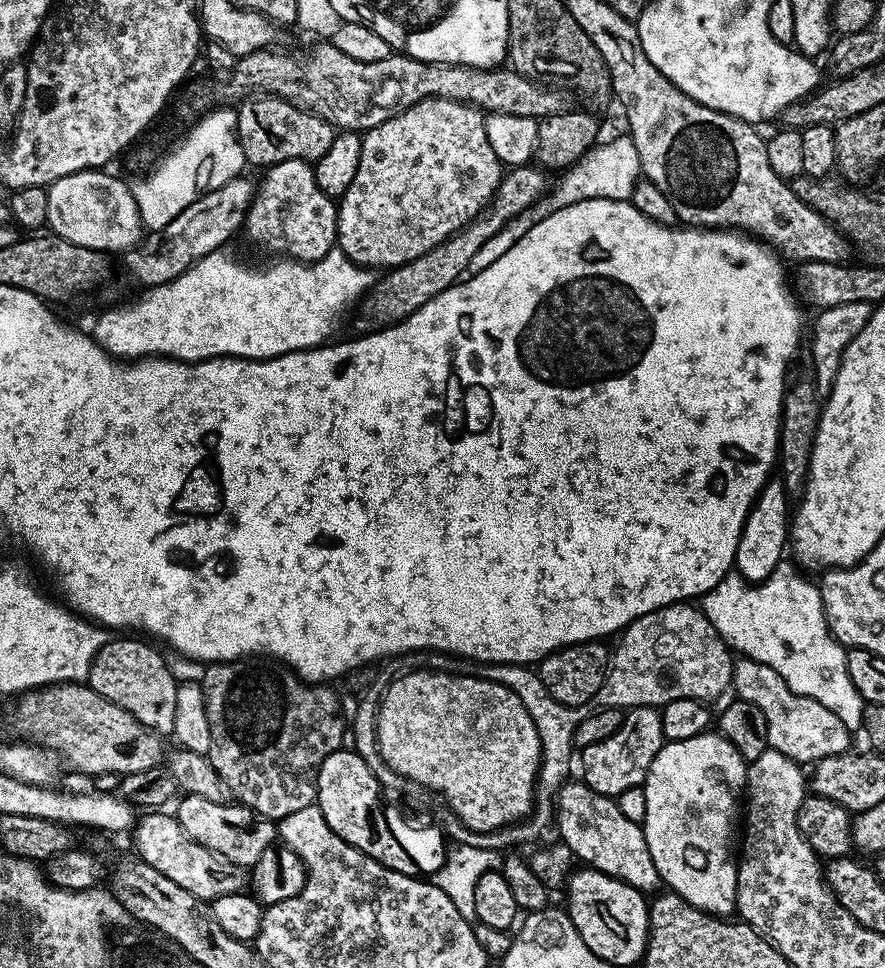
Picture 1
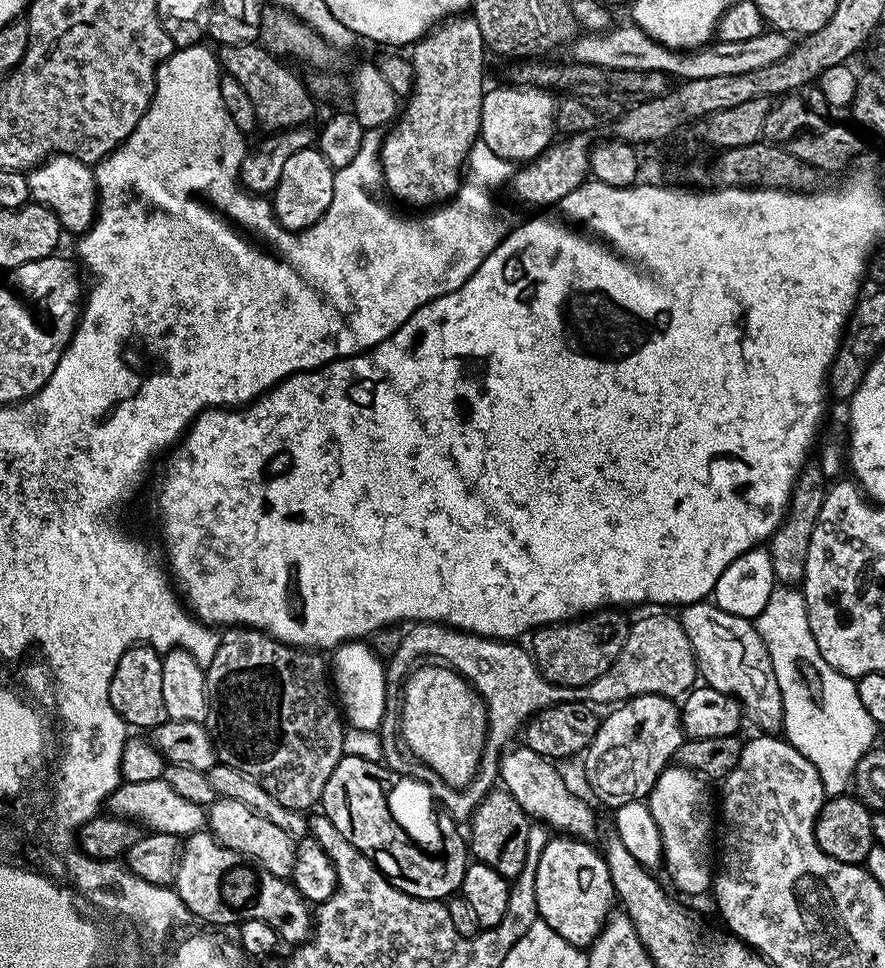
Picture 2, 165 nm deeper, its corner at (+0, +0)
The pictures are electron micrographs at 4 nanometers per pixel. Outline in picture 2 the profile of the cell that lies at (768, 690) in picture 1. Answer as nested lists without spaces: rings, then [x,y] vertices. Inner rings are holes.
[[[714,602],[690,604],[681,612],[684,613],[679,613],[678,619],[690,638],[692,653],[696,656],[696,666],[703,683],[709,688],[736,697],[740,701],[740,707],[746,713],[747,719],[749,716],[760,727],[757,729],[768,734],[775,733],[784,722],[782,694],[778,690],[778,682],[768,648],[764,644],[759,630],[756,629],[755,623],[746,618],[738,618],[734,614],[726,614],[726,610],[722,610]]]

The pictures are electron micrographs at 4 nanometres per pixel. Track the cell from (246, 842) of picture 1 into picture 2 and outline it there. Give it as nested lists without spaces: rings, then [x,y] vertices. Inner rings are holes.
[[[218,798],[207,809],[206,828],[222,846],[230,850],[238,850],[238,854],[261,864],[266,870],[270,870],[270,874],[291,877],[297,841],[293,840],[290,834],[286,834],[286,830],[274,826],[274,822],[266,822],[266,818],[254,814],[250,806],[242,806],[242,802],[230,802]]]

